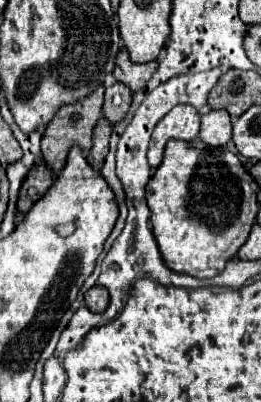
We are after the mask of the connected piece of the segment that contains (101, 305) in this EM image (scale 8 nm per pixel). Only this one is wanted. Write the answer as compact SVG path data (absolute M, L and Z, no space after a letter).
M94 286L84 294L84 300L92 312L104 312L108 308L110 296L108 296L108 290L104 286Z

